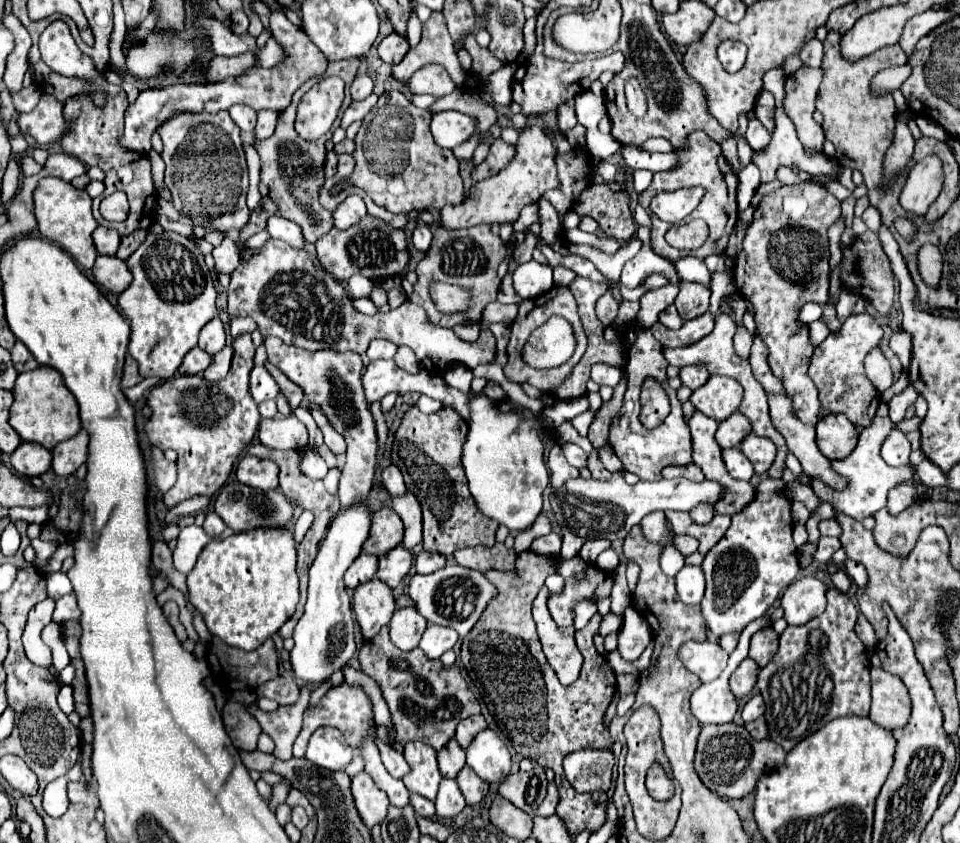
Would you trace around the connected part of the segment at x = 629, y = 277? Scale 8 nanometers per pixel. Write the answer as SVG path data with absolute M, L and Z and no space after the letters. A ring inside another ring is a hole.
M638 227L637 230L636 235L638 235L638 239L642 241L642 249L638 251L638 255L636 255L634 259L630 259L630 261L624 265L622 277L620 277L622 285L634 289L634 287L640 285L640 281L642 281L644 277L648 277L648 275L652 275L652 273L662 273L662 271L668 273L670 283L678 285L680 281L678 281L678 275L676 275L674 267L672 267L664 257L656 255L656 253L652 251L652 247L650 247L650 229Z

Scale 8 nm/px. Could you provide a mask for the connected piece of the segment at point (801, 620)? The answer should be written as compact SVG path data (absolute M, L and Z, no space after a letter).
M814 577L794 581L782 595L782 609L788 625L806 625L826 609L826 585Z

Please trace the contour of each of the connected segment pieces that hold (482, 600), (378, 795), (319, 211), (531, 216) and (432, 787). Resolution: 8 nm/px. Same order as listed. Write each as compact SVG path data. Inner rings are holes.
M452 563L430 575L416 573L410 579L410 597L416 603L416 611L422 617L426 617L428 623L452 627L458 631L460 637L466 637L466 633L480 619L490 597L494 597L494 585L490 585L490 581L480 571L466 569Z
M360 771L352 777L352 793L356 799L356 807L368 827L374 827L386 817L386 793L374 783L374 779L366 771Z
M310 79L306 81L292 97L290 107L284 109L280 113L276 131L272 137L264 139L264 141L254 141L254 149L260 155L260 181L268 187L268 195L270 199L276 203L278 213L294 223L298 223L302 227L302 233L306 237L308 243L316 243L318 237L322 237L322 233L328 233L332 223L332 213L328 209L324 209L318 201L318 193L324 185L324 161L326 161L326 141L332 137L333 131L340 127L341 119L346 107L350 105L350 95L346 95L344 105L340 108L338 116L334 121L330 131L320 137L318 141L306 141L302 139L296 129L294 129L294 115L296 115L296 107L302 99L302 95L312 87L312 83L318 79Z
M530 203L526 205L521 211L518 220L513 224L515 232L521 232L531 224L539 221L539 205L537 203Z
M412 741L412 743L406 743L404 757L410 765L410 773L404 775L406 779L402 779L406 789L410 793L418 793L434 801L442 779L436 765L436 751L422 741Z

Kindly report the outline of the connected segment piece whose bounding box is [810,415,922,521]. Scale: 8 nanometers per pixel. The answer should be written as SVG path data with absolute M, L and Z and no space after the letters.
M916 415L910 419L904 419L900 423L892 423L888 417L874 417L872 425L870 427L864 427L860 431L860 439L858 439L858 445L856 449L850 453L850 457L842 459L842 461L832 461L832 469L844 477L848 481L848 485L842 489L842 491L836 491L832 487L828 487L824 481L820 479L810 479L810 485L814 489L814 493L830 503L834 509L838 509L840 513L844 515L850 515L852 519L856 521L862 521L864 517L870 517L874 515L876 511L880 511L882 507L886 507L886 495L892 487L898 487L906 481L912 481L914 475L916 475L916 469L912 465L902 465L902 467L890 467L882 455L880 455L880 447L882 447L882 441L886 439L886 433L890 433L893 429L898 429L903 433L908 433L919 429L922 420Z

